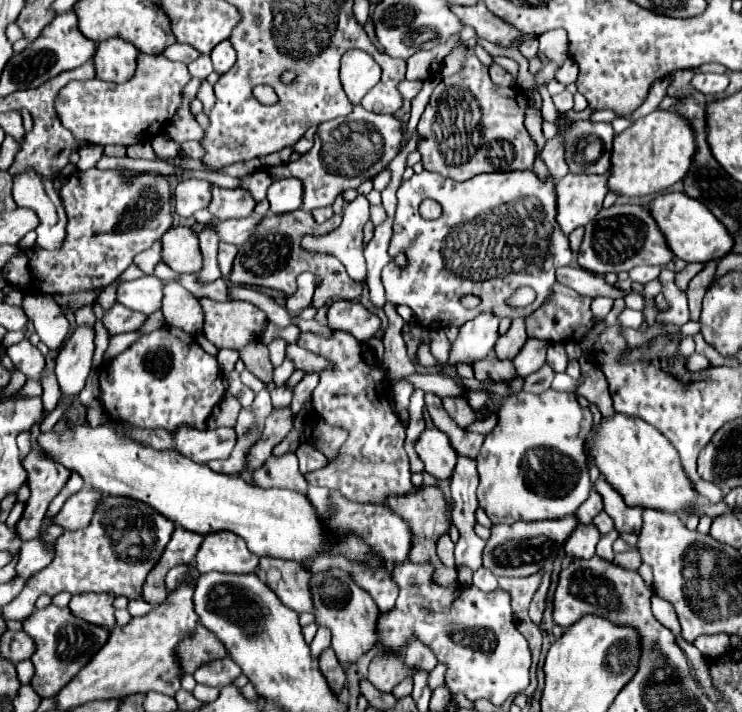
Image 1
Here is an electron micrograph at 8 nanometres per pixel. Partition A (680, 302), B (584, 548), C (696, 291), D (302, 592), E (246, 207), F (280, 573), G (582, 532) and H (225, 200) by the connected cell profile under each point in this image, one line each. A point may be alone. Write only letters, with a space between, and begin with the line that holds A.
A
B G
C
D F
E H

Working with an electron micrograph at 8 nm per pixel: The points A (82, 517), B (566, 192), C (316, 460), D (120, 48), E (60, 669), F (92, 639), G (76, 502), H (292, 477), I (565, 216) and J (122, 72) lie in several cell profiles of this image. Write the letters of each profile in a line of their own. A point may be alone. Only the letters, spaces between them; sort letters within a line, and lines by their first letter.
A G
B I
C
D J
E F
H

